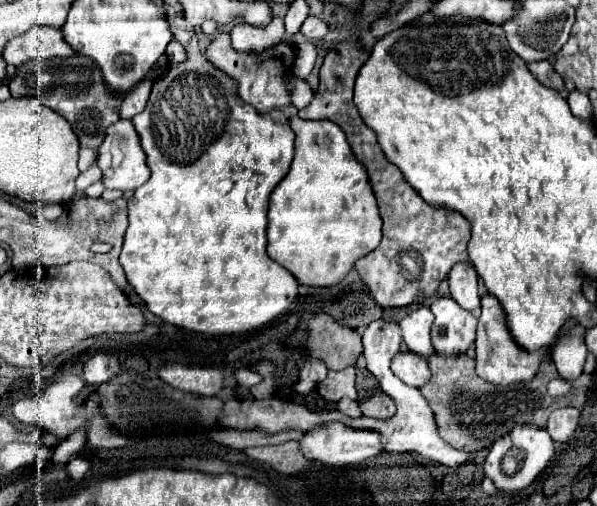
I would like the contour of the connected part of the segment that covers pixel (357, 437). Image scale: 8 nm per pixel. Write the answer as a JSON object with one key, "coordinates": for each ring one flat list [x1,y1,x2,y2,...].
{"coordinates":[[339,422,317,426,299,440,299,450,305,458,313,462,321,462,325,466,347,466,347,464,359,464,371,456,377,456,381,452,379,436,369,430,351,430]]}

